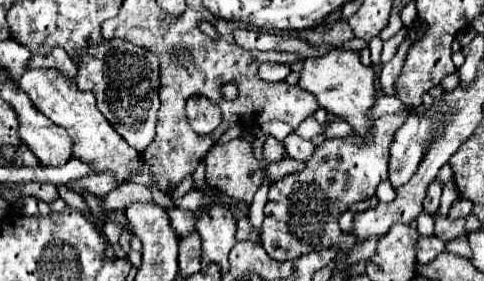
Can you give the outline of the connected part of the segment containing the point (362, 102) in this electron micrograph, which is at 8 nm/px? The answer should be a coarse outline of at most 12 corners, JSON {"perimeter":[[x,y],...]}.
{"perimeter":[[333,48],[303,62],[299,86],[365,136],[375,72]]}

